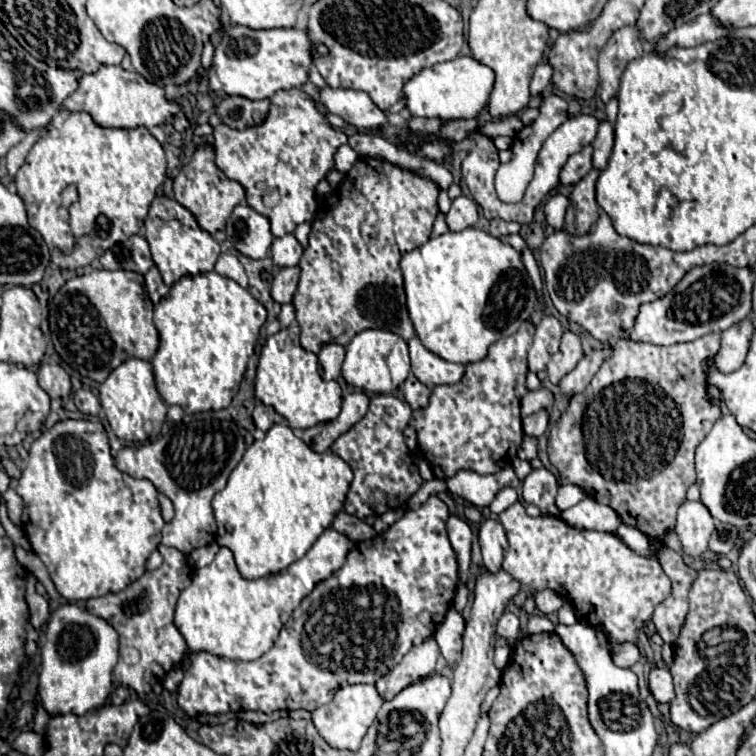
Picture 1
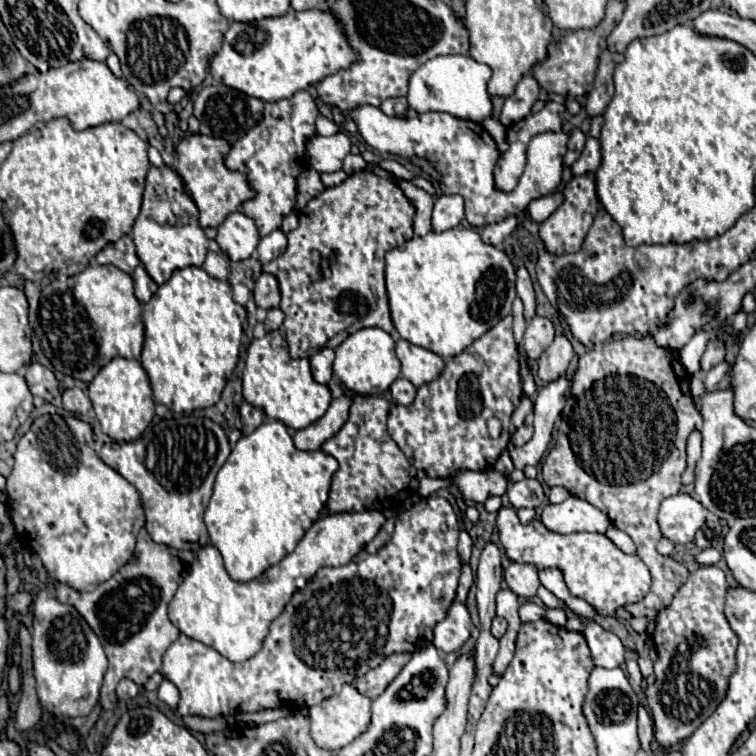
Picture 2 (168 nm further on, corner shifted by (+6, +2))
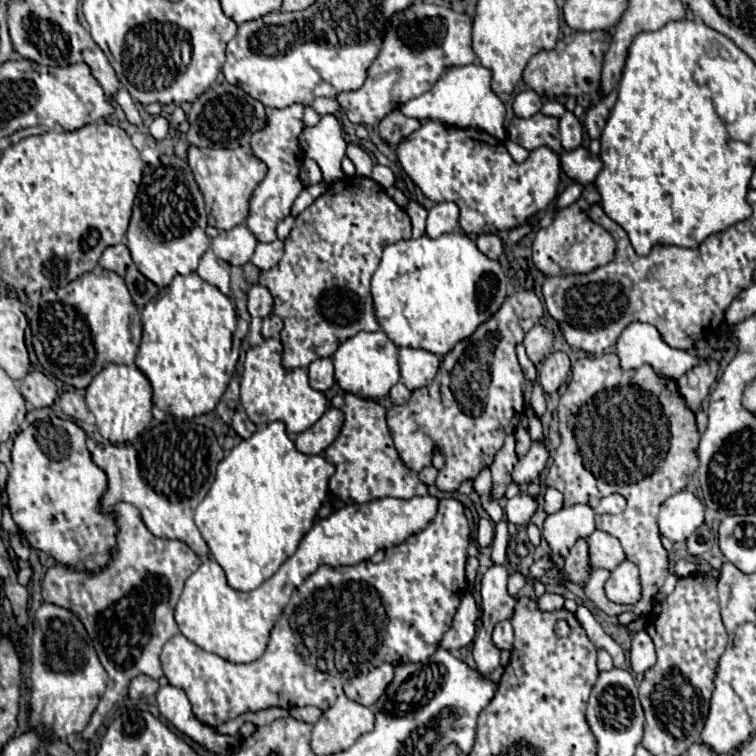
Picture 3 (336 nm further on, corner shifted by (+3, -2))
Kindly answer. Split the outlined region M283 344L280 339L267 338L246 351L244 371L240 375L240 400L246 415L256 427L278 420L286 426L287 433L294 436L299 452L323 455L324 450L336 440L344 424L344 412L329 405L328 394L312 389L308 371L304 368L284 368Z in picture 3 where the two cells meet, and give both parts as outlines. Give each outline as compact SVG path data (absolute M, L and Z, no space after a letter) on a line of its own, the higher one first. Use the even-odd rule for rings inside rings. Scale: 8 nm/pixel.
M267 338L246 351L238 404L242 405L256 427L278 420L285 424L287 433L296 436L320 420L330 406L329 396L311 388L307 369L284 368L282 355L283 344L280 339L274 338Z
M329 406L316 424L294 436L294 445L302 454L323 455L340 434L344 420L342 410Z

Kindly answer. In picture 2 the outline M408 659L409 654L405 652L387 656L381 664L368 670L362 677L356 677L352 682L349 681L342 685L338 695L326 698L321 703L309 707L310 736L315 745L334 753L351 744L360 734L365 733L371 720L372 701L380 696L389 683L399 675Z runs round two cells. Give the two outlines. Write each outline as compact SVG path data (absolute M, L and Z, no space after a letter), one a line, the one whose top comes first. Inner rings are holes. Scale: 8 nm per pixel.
M405 652L387 656L377 667L368 670L362 677L356 677L352 682L358 692L373 701L399 675L408 659L409 654Z
M353 682L342 685L338 695L326 698L321 703L309 707L311 720L310 736L315 745L334 753L353 742L360 734L365 733L371 720L372 700L357 691Z

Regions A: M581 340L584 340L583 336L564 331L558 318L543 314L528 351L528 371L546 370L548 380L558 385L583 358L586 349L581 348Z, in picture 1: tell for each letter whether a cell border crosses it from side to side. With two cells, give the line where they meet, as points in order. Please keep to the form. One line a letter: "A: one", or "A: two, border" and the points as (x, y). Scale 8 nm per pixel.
A: two, border (564, 331), (561, 335), (558, 349), (546, 364), (546, 369)

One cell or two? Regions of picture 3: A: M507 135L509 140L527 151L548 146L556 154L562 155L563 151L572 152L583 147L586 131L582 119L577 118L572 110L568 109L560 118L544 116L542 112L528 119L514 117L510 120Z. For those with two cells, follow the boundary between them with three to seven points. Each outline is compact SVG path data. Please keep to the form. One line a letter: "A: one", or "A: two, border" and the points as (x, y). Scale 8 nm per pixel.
A: two, border (559, 118), (558, 128), (560, 144), (563, 150)

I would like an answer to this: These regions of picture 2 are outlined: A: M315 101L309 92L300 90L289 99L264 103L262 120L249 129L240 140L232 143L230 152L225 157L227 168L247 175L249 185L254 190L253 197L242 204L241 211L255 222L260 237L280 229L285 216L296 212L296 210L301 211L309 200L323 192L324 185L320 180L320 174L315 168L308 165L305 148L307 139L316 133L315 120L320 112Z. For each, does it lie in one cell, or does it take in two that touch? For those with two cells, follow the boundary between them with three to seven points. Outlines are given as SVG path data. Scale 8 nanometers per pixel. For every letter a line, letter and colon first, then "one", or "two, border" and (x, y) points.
A: two, border (308, 165), (296, 177), (296, 209)

